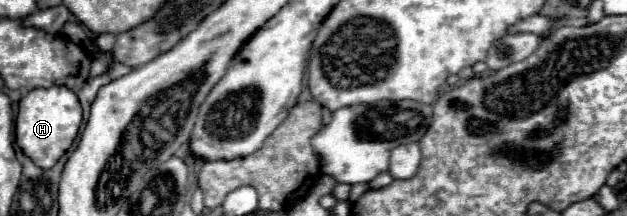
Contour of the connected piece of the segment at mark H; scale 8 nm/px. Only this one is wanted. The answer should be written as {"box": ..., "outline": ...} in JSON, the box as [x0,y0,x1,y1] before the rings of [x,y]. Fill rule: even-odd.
{"box":[16,86,82,168],"outline":[[[50,86],[30,90],[20,100],[16,116],[16,144],[40,168],[52,168],[60,156],[72,146],[82,124],[82,106],[74,90],[66,86]]]}

